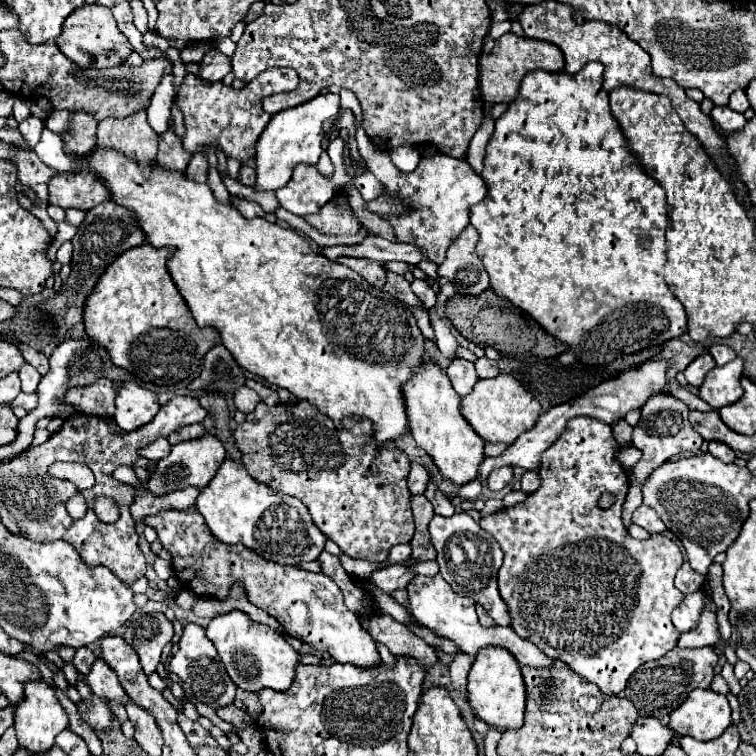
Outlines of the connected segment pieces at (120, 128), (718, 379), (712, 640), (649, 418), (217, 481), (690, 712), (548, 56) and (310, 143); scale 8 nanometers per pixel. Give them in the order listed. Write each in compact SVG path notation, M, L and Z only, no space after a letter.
M136 112L128 120L106 118L98 124L96 148L114 148L124 152L128 158L140 162L142 172L148 176L148 168L154 166L158 152L158 136L146 120L146 112Z
M732 360L726 366L716 366L704 378L698 388L698 396L710 404L712 410L720 410L728 404L734 404L742 396L740 388L742 360Z
M706 596L704 610L700 614L700 624L692 628L690 632L681 634L678 640L680 648L694 648L694 646L718 646L720 636L718 636L718 622L716 622L716 606Z
M666 392L650 396L650 400L640 410L638 424L632 428L632 446L642 452L642 460L632 468L630 492L626 496L624 510L622 510L622 524L624 526L632 524L630 516L642 504L638 484L642 484L642 480L646 480L646 476L650 476L650 472L656 468L656 464L662 464L674 456L684 454L684 452L698 452L702 442L704 442L702 436L698 436L698 432L694 432L694 428L688 420L688 408L684 402L680 402L678 398L674 398L672 394L666 394Z
M230 458L222 462L208 486L200 490L196 508L204 516L216 540L224 544L244 544L260 556L266 556L266 560L274 560L278 564L312 562L320 556L328 540L328 536L312 522L308 508L296 496L258 484L248 476L240 462Z
M694 690L670 714L668 728L680 736L692 736L708 742L722 736L730 722L732 718L726 696L712 690Z
M510 32L500 36L496 40L494 50L490 54L480 56L478 88L480 88L482 100L486 104L498 104L498 102L508 104L516 96L524 74L538 70L538 68L548 70L548 72L562 70L564 68L564 56L562 56L560 48L550 44L550 42L542 42L542 40L534 40L534 38L520 38L520 36L514 36Z
M320 94L306 104L274 114L256 142L256 190L278 190L288 184L296 164L316 164L322 154L324 122L340 110L338 94Z

